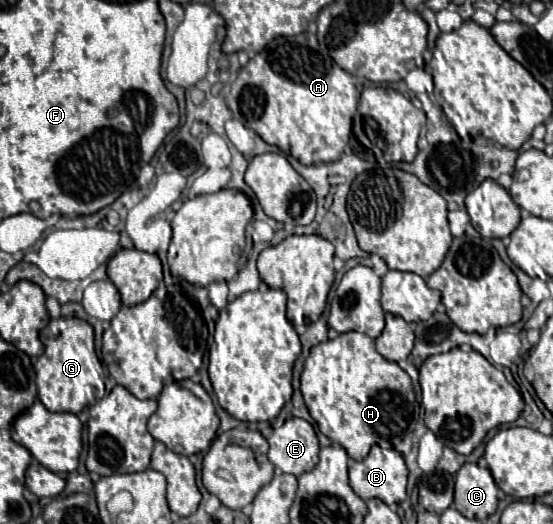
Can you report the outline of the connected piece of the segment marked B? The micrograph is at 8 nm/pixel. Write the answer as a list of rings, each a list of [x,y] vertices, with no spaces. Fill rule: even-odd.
[[[374,446],[364,460],[350,464],[350,486],[362,500],[380,498],[388,506],[396,506],[406,498],[406,482],[408,482],[408,468],[404,464],[402,454],[396,452],[394,448],[382,450],[380,446]]]

